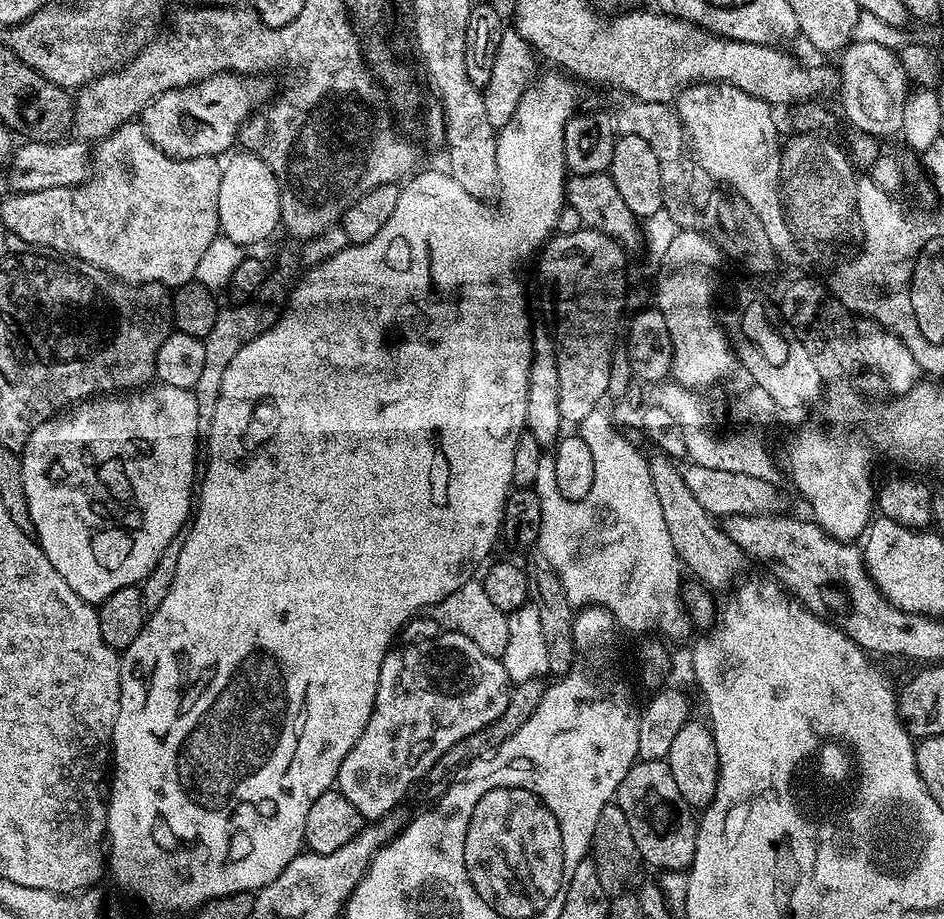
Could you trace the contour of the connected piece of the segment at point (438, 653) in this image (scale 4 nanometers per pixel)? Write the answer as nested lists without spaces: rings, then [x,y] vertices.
[[[455,630],[441,632],[444,633],[434,637],[433,640],[420,640],[417,644],[410,645],[408,649],[396,646],[389,651],[388,657],[382,662],[382,670],[378,674],[378,694],[374,698],[374,710],[370,714],[370,722],[366,726],[366,730],[362,730],[362,738],[358,738],[358,742],[354,742],[354,750],[350,750],[350,754],[346,754],[346,758],[342,758],[342,766],[336,775],[335,787],[343,796],[350,798],[354,810],[358,810],[358,814],[362,814],[365,821],[375,822],[389,815],[395,809],[392,807],[407,794],[408,787],[415,780],[420,780],[423,776],[427,777],[435,763],[442,758],[442,754],[446,754],[446,750],[450,750],[450,746],[454,746],[454,742],[462,742],[462,738],[474,734],[474,730],[482,730],[486,726],[490,726],[490,722],[494,722],[506,710],[510,695],[510,681],[503,663],[497,657],[478,650],[475,642],[460,632]]]

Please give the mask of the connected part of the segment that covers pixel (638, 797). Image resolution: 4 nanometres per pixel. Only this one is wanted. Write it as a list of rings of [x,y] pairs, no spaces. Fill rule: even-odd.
[[[637,759],[626,778],[622,778],[616,787],[614,802],[622,814],[626,814],[630,834],[634,834],[634,846],[647,867],[649,864],[652,868],[680,873],[689,868],[694,858],[698,820],[692,805],[685,802],[682,794],[678,794],[678,785],[674,782],[674,774],[670,774],[667,759]]]

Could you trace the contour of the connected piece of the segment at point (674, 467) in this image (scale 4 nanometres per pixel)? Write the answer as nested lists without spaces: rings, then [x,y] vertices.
[[[665,454],[655,455],[648,456],[650,482],[654,482],[654,494],[658,494],[658,502],[662,505],[666,530],[670,530],[670,542],[674,546],[679,563],[683,567],[685,564],[701,580],[697,581],[709,589],[716,590],[719,584],[731,585],[746,563],[744,552],[725,534],[723,527],[708,515],[708,511],[698,506],[698,498],[690,494],[682,478],[681,465]]]

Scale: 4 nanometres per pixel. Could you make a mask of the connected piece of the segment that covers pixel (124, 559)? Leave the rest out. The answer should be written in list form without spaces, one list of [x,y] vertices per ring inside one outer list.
[[[157,383],[155,387],[144,390],[149,392],[141,391],[137,400],[132,394],[104,394],[99,398],[88,398],[77,403],[67,414],[57,414],[46,423],[39,424],[30,434],[20,456],[22,486],[26,494],[26,506],[34,539],[46,554],[46,558],[50,558],[50,566],[54,566],[54,570],[58,570],[58,574],[66,578],[66,586],[70,586],[74,594],[83,598],[85,604],[98,606],[107,596],[114,594],[114,590],[122,590],[131,584],[139,585],[140,581],[148,577],[150,570],[154,570],[158,558],[162,558],[162,550],[166,550],[166,546],[170,546],[170,542],[185,531],[194,512],[194,485],[198,480],[196,439],[199,436],[201,439],[202,436],[202,430],[198,426],[196,394],[187,388],[175,388],[162,383]]]

